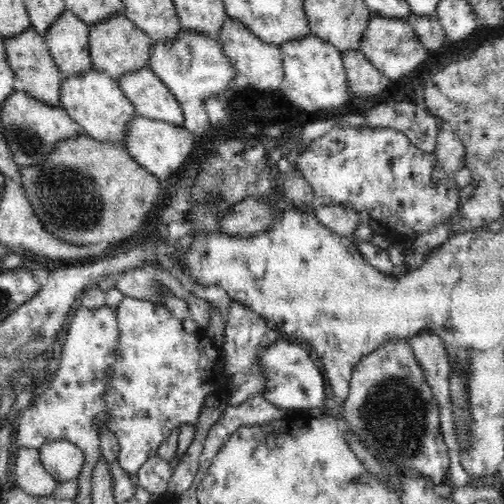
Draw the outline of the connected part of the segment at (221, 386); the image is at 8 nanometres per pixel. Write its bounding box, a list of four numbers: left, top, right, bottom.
[104,296,228,475]

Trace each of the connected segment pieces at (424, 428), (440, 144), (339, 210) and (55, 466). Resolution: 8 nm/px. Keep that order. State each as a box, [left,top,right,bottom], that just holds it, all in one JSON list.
[[343,339,451,485],[431,130,466,182],[314,204,360,237],[38,440,84,483]]

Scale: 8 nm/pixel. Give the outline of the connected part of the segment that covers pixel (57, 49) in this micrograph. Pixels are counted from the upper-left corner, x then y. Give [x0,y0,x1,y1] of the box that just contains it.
[44,9,93,78]

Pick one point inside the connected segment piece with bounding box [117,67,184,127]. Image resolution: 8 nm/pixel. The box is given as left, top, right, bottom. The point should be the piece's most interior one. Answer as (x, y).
(152, 99)

